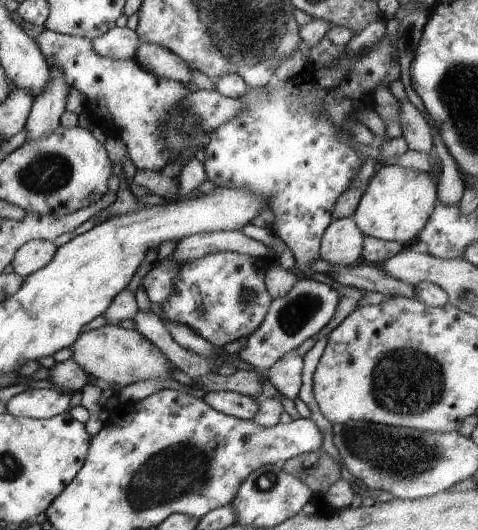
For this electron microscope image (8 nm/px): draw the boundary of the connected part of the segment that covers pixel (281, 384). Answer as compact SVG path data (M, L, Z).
M295 350L286 352L266 370L268 382L281 396L291 400L297 397L297 391L301 384L302 356Z

